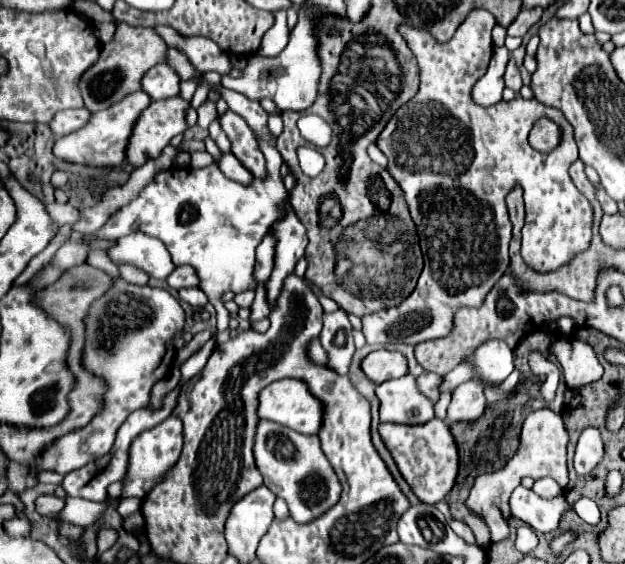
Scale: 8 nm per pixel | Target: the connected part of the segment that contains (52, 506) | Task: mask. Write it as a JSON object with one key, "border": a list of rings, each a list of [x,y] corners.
{"border":[[[41,495],[35,501],[37,512],[46,517],[50,517],[50,515],[58,515],[64,505],[65,499],[50,495]]]}

